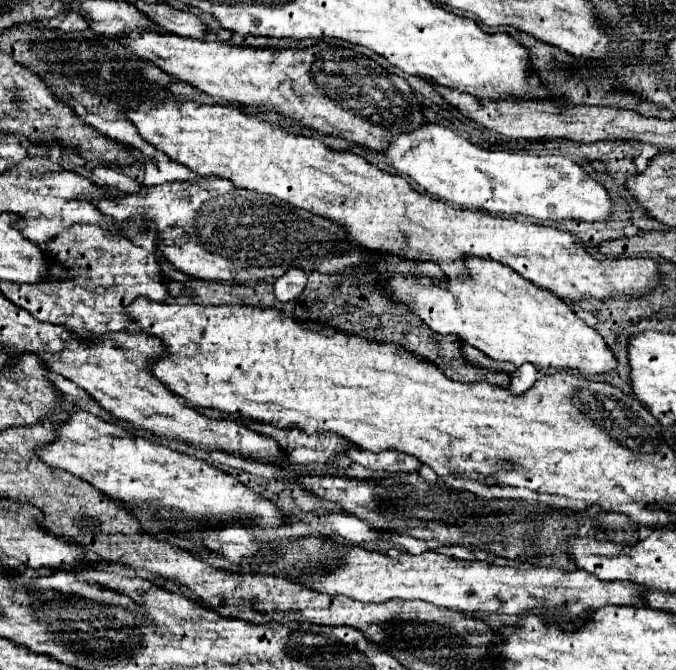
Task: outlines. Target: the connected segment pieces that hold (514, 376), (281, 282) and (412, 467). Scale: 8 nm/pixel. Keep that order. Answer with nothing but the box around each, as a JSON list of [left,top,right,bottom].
[[509,363,537,395],[275,271,307,303],[345,449,421,475]]

